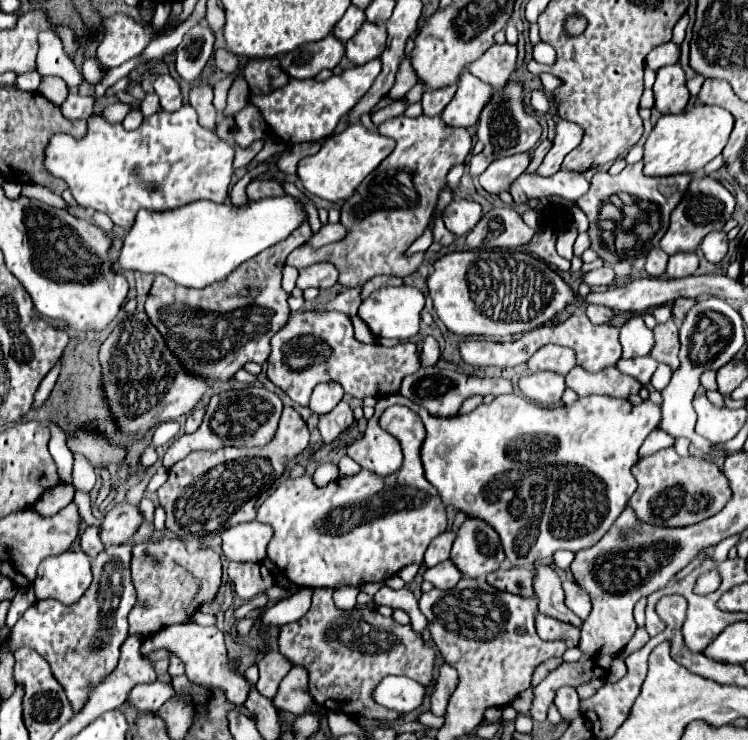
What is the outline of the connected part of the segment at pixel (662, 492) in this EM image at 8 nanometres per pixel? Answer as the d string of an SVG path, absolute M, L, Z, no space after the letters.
M665 448L651 456L639 458L633 466L633 476L639 488L629 500L629 506L639 520L645 520L653 526L697 524L717 514L731 498L729 480L713 462L697 456L681 458L673 448Z

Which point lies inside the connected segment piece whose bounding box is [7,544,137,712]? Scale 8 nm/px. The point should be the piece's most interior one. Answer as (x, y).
(81, 642)

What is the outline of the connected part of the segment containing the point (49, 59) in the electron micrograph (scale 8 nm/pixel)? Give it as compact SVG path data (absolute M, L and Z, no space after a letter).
M41 32L37 72L41 76L59 76L69 88L75 88L85 80L73 60L63 52L63 44L57 36L53 36L53 32Z

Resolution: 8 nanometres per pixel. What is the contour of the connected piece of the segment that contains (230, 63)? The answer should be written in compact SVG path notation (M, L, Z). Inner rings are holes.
M217 50L215 60L217 60L217 66L219 66L223 72L229 72L229 74L233 74L233 72L237 70L237 64L239 64L237 56L233 56L233 54L227 52L227 50Z

